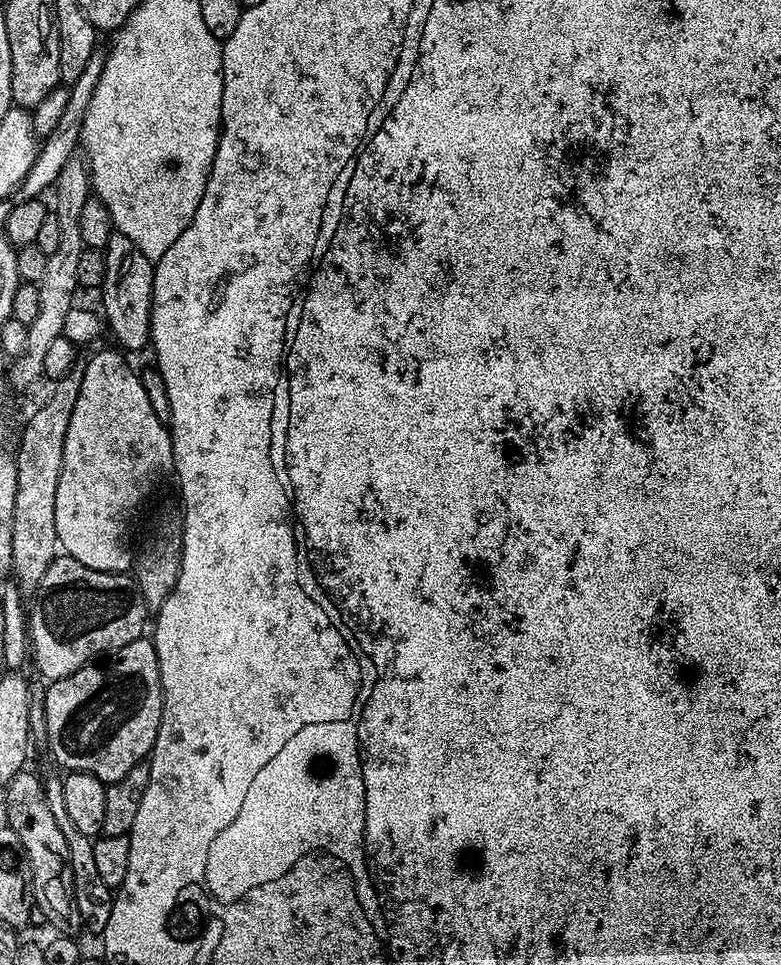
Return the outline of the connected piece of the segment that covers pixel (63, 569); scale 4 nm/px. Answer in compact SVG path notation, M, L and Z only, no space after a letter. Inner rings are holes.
M60 554L46 570L30 604L30 656L36 659L45 681L61 680L93 663L103 652L115 654L122 646L141 639L147 620L149 623L150 609L131 575L90 570L73 556Z

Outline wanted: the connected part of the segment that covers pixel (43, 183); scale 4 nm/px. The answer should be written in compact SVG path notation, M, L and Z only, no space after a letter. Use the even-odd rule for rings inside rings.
M97 46L94 54L90 54L90 62L86 62L86 67L82 69L81 76L68 88L69 102L66 103L65 113L62 114L62 118L59 119L58 126L54 127L53 132L43 137L36 153L34 166L30 166L30 174L15 190L14 196L17 201L34 200L44 194L40 192L46 191L47 188L49 191L62 174L62 166L66 166L66 162L73 159L73 156L77 153L78 147L81 145L80 131L82 130L82 122L86 110L90 106L90 98L94 98L94 86L98 86L98 78L102 78L105 55L105 49Z

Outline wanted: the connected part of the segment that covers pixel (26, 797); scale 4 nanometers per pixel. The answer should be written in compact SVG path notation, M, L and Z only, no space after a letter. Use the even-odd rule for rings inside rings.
M25 770L14 774L14 778L7 781L5 788L8 788L4 792L4 812L8 815L6 824L22 838L24 853L32 867L30 895L35 907L39 915L41 912L56 927L57 933L75 937L76 931L82 928L82 921L72 889L72 863L68 861L70 846L66 846L66 838L48 805L44 780L36 777L31 770Z

